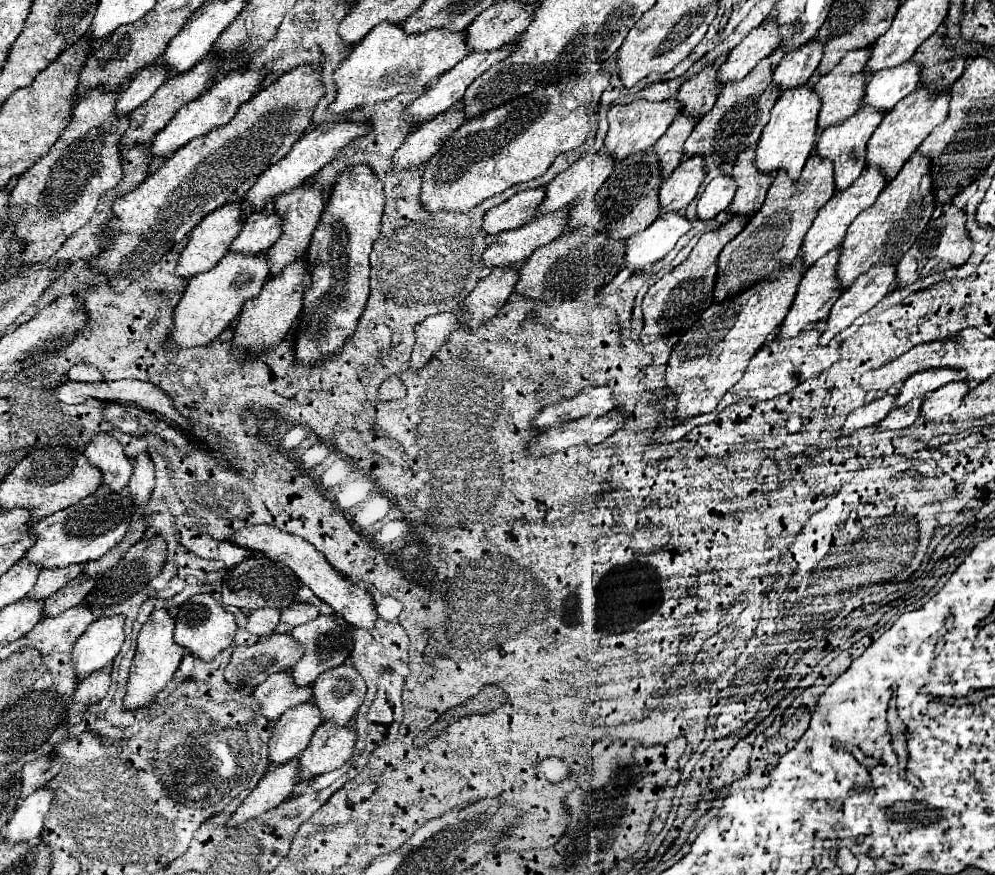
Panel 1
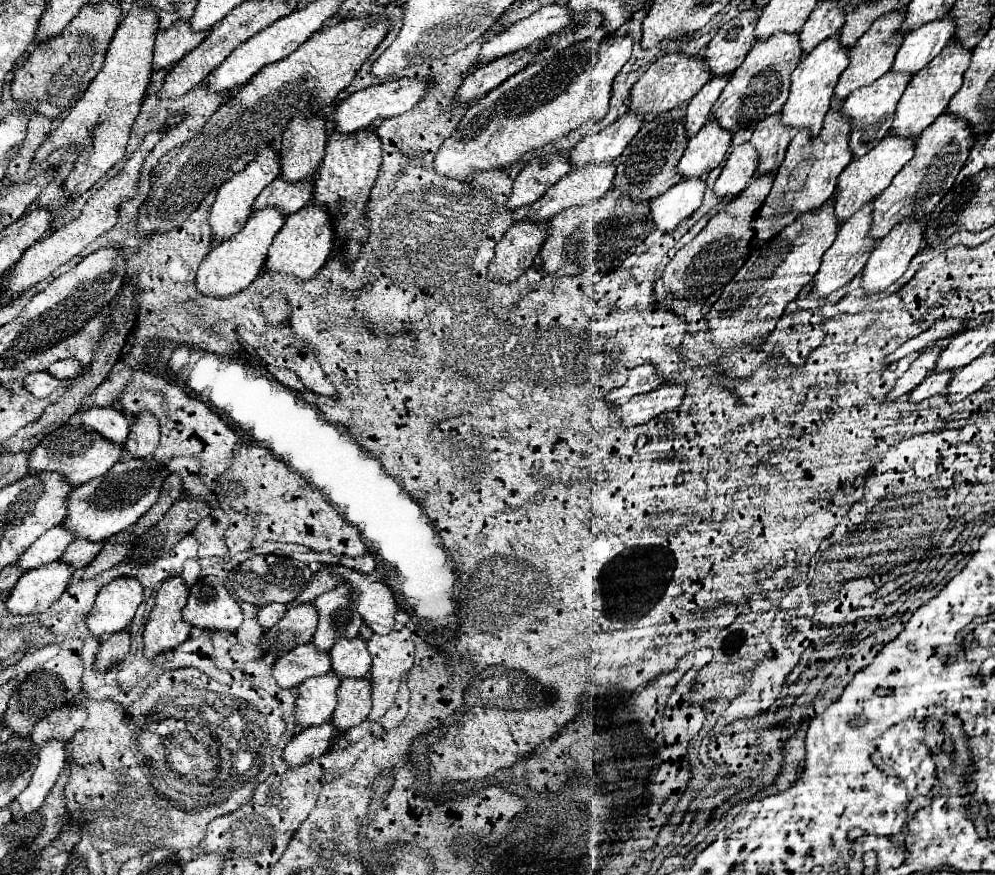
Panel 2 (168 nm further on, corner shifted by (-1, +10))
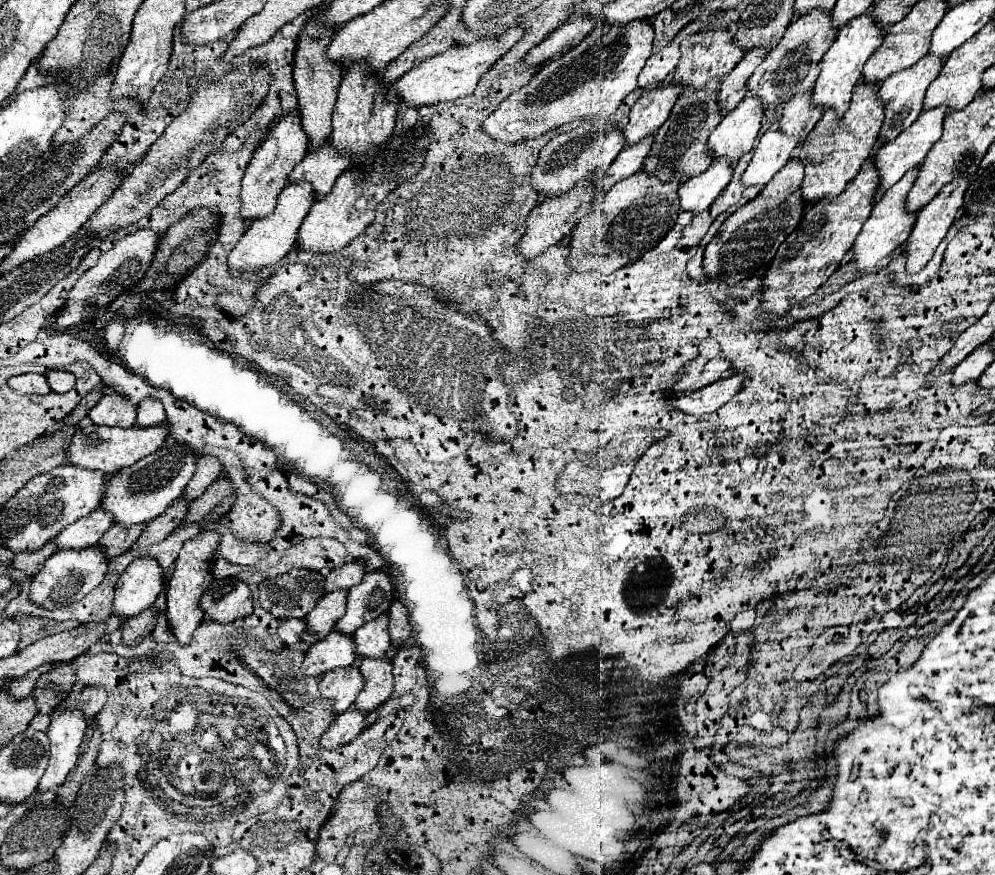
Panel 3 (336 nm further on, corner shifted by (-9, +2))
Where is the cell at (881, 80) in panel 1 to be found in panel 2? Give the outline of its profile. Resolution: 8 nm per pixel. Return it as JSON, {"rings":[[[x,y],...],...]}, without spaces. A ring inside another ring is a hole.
{"rings":[[[945,15],[939,21],[931,21],[919,29],[907,33],[895,55],[891,71],[907,73],[907,75],[919,73],[923,67],[927,67],[931,63],[933,57],[939,55],[939,51],[953,37],[951,35],[953,31],[955,31],[955,25],[949,19],[949,15]]]}

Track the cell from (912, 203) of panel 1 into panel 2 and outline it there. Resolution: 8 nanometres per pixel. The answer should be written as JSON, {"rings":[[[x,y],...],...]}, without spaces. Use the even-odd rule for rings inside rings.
{"rings":[[[941,115],[933,125],[929,125],[915,143],[913,159],[893,177],[891,185],[873,199],[873,223],[869,237],[879,241],[879,237],[885,237],[887,229],[891,229],[891,225],[899,225],[903,217],[925,217],[927,213],[931,213],[941,197],[951,189],[957,173],[967,161],[971,147],[971,131],[959,117]]]}

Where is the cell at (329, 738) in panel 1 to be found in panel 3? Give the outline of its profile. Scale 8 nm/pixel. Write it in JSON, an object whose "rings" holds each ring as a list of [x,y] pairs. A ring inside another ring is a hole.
{"rings":[[[367,657],[361,661],[361,673],[367,679],[367,683],[363,691],[357,695],[355,707],[369,713],[393,695],[391,659],[389,657],[379,657],[379,659]]]}

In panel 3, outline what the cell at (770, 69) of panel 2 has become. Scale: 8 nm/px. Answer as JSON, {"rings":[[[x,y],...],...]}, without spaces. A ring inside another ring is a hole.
{"rings":[[[813,11],[803,17],[797,17],[783,39],[767,53],[763,63],[755,69],[749,79],[749,95],[755,95],[763,101],[765,109],[771,109],[775,103],[785,103],[793,97],[795,91],[803,91],[815,85],[815,77],[819,77],[819,61],[831,47],[837,37],[835,25],[831,25],[831,11]]]}

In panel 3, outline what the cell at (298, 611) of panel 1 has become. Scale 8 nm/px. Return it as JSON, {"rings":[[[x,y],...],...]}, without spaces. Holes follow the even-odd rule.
{"rings":[[[349,561],[329,573],[325,581],[325,593],[331,593],[335,589],[351,589],[353,585],[359,585],[363,581],[365,573],[367,573],[365,563]]]}

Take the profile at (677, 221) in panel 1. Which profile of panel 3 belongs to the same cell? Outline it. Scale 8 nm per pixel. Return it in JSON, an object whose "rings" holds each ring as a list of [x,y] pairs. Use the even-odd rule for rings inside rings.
{"rings":[[[729,159],[713,161],[707,171],[699,173],[699,177],[691,177],[683,181],[679,189],[681,209],[693,213],[709,209],[715,197],[727,187],[731,177],[733,177],[733,163]]]}

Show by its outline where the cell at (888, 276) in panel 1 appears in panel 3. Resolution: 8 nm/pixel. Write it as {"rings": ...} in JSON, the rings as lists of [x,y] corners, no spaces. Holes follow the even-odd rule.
{"rings":[[[973,175],[971,177],[959,177],[959,181],[951,181],[947,183],[939,195],[935,195],[919,213],[917,213],[917,223],[911,231],[911,237],[905,245],[905,253],[907,253],[907,273],[917,273],[925,267],[925,263],[933,257],[937,245],[943,241],[943,237],[947,235],[949,227],[955,223],[957,219],[957,213],[959,213],[959,207],[963,205],[963,195],[965,191],[969,189],[973,181]]]}

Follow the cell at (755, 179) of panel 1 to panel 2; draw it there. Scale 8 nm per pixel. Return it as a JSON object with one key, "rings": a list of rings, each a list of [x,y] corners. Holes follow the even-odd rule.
{"rings":[[[779,113],[771,115],[771,117],[759,121],[759,125],[755,125],[755,131],[753,131],[753,137],[749,143],[755,145],[755,151],[759,153],[757,177],[773,175],[779,169],[791,137],[793,137],[793,133],[791,133],[791,129],[781,125]]]}

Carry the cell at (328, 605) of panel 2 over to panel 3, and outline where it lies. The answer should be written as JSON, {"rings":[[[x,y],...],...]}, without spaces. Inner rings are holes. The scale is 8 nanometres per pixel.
{"rings":[[[369,571],[363,581],[355,587],[349,589],[349,603],[347,603],[347,613],[337,621],[337,629],[343,633],[355,633],[357,627],[361,627],[367,621],[373,621],[375,617],[379,617],[381,613],[385,613],[389,609],[393,601],[393,581],[385,571]]]}

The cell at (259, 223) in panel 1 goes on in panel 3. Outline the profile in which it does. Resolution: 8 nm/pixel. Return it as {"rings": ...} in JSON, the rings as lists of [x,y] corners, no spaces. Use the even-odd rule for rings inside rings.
{"rings":[[[327,141],[323,149],[315,149],[315,153],[305,155],[305,159],[289,175],[289,181],[309,181],[313,185],[315,197],[321,199],[333,189],[335,179],[347,169],[349,163],[351,161],[347,161],[347,157],[339,157],[339,153],[335,153]]]}

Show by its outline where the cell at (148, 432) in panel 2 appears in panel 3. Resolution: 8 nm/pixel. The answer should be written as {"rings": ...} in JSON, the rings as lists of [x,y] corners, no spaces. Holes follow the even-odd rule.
{"rings":[[[145,397],[139,407],[137,407],[137,425],[147,427],[147,425],[161,425],[165,423],[165,409],[159,399]]]}

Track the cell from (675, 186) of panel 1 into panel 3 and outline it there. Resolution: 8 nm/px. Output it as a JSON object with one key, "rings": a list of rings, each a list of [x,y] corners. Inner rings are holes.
{"rings":[[[747,95],[731,113],[727,113],[709,137],[713,159],[727,157],[735,163],[739,157],[749,153],[761,129],[763,111],[759,97]]]}

